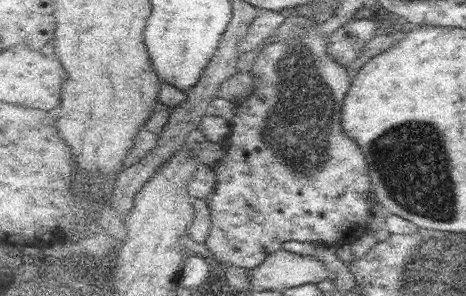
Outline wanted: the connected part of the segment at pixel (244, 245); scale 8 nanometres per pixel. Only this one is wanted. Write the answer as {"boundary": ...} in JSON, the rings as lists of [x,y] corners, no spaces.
{"boundary":[[[291,16],[286,19],[286,22],[279,28],[279,41],[274,43],[274,51],[282,55],[280,62],[278,62],[278,70],[280,70],[280,92],[282,94],[274,94],[274,90],[270,90],[270,94],[258,94],[260,92],[260,85],[256,80],[256,90],[250,97],[243,100],[237,106],[239,111],[234,122],[234,134],[230,133],[228,138],[217,142],[221,148],[226,151],[225,157],[216,162],[214,167],[219,173],[219,183],[215,188],[215,192],[207,196],[207,201],[211,206],[214,214],[214,224],[210,238],[206,245],[211,252],[220,260],[234,266],[239,266],[246,269],[253,269],[265,263],[265,260],[272,254],[285,248],[285,244],[290,241],[310,242],[310,243],[326,243],[330,245],[344,246],[351,244],[360,236],[372,233],[370,229],[370,219],[372,218],[375,202],[373,178],[370,176],[368,170],[368,158],[364,154],[364,150],[360,148],[360,144],[356,142],[352,136],[345,131],[345,104],[348,94],[350,94],[353,87],[353,80],[348,74],[348,67],[344,66],[330,51],[328,46],[328,39],[330,34],[324,34],[321,31],[320,23],[322,18],[309,18],[304,16]]]}

